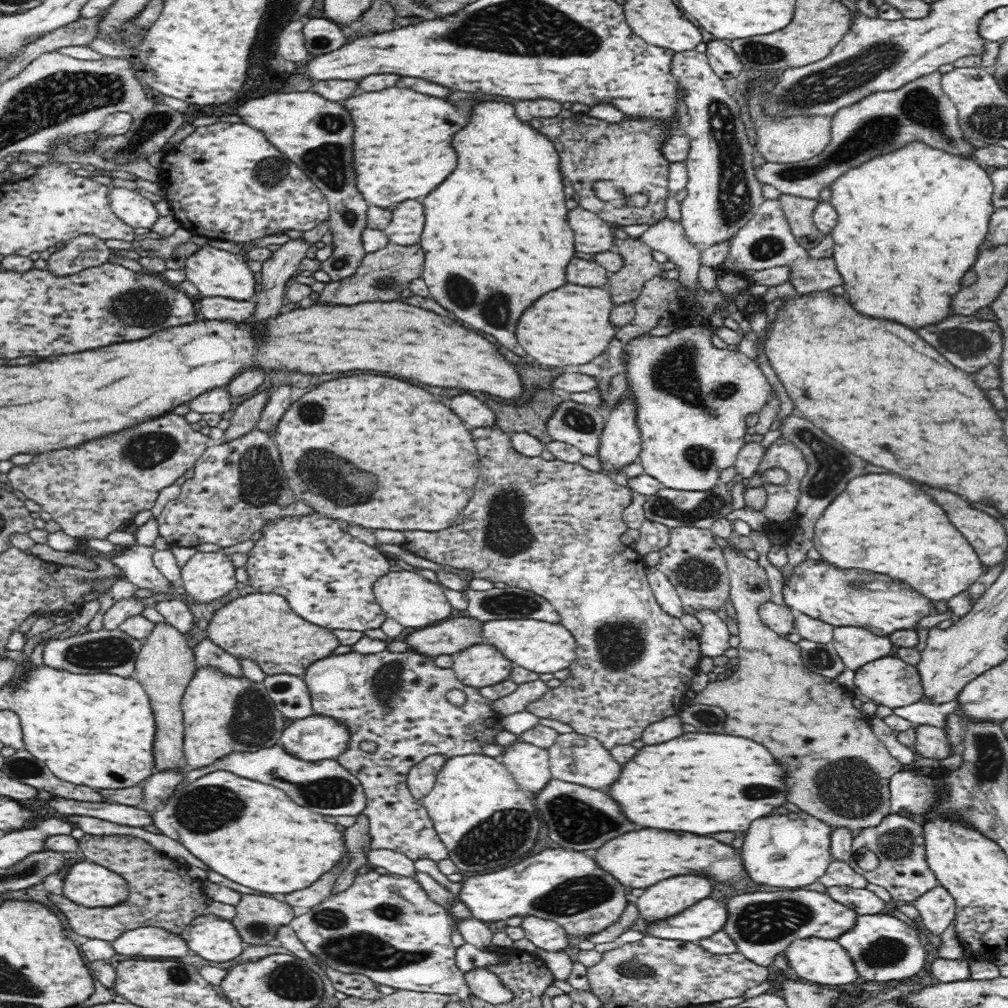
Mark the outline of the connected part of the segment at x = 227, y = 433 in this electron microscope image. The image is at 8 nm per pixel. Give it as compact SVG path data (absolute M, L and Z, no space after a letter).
M273 387L265 389L249 400L241 402L229 420L229 427L224 431L223 439L220 442L228 442L254 429L273 389Z

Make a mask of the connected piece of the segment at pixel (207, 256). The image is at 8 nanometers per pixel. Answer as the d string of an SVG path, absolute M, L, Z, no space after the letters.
M205 245L185 260L186 278L196 286L204 297L222 297L234 301L253 300L256 292L256 278L248 263L227 250Z

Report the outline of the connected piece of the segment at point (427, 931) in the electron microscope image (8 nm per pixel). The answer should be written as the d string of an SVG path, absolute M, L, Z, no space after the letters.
M373 869L354 878L352 886L332 894L314 909L294 917L289 924L296 937L320 964L346 974L363 974L376 984L398 990L450 995L453 1000L469 999L471 992L462 972L456 964L456 947L452 943L454 927L446 909L434 903L413 877L398 874L378 874Z

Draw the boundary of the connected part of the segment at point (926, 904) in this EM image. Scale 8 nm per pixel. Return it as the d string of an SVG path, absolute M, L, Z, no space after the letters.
M939 884L916 899L913 905L921 914L923 929L937 938L948 930L956 912L954 898Z

